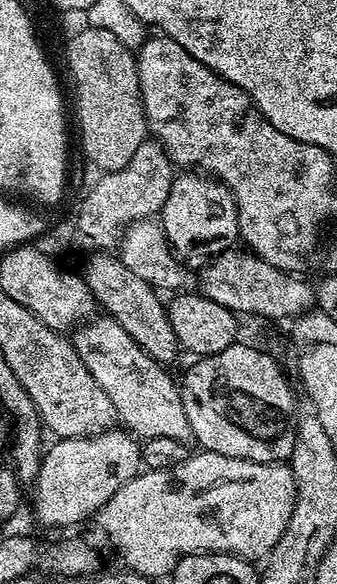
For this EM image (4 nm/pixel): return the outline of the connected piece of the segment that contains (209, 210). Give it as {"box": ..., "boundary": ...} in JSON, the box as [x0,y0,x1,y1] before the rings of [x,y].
{"box":[158,173,240,264],"boundary":[[[180,173],[173,178],[170,197],[166,197],[158,222],[176,258],[189,264],[215,259],[240,239],[240,222],[232,192],[204,173]]]}

